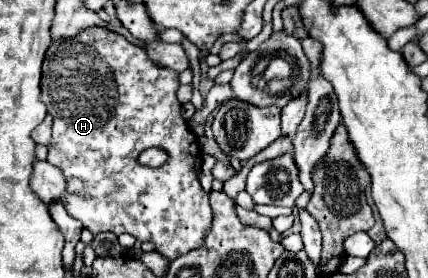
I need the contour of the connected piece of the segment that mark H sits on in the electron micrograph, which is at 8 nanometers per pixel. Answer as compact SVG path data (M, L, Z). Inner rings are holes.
M85 28L81 30L77 36L73 38L63 38L63 40L53 40L45 60L43 60L43 76L41 76L41 100L47 106L47 112L53 116L53 134L51 134L51 142L47 144L49 156L47 160L57 166L65 180L67 180L67 188L61 196L61 202L65 206L65 210L83 224L83 228L87 228L93 236L101 234L101 232L113 232L113 234L123 234L129 232L133 234L139 242L155 242L159 254L163 254L169 260L175 260L183 254L187 254L189 250L195 250L203 244L203 236L207 234L207 228L211 226L211 206L209 206L209 194L203 192L197 172L195 172L195 162L201 160L201 148L197 142L197 136L187 128L187 122L181 118L181 102L177 100L175 92L179 88L179 74L175 70L169 68L157 68L153 64L153 60L147 56L147 52L131 42L127 42L121 34L107 30L107 28ZM147 148L161 148L167 152L167 162L159 168L149 168L137 162L137 158L133 158L133 150L147 150Z

